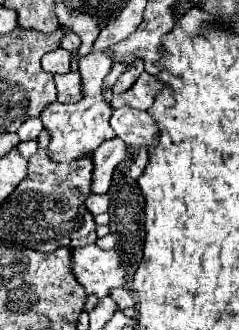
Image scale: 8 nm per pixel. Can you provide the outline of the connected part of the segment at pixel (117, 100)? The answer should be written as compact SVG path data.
M142 72L130 90L126 90L122 94L114 94L112 108L132 106L138 110L148 110L160 88L162 88L162 84L156 78L152 78L148 72Z

